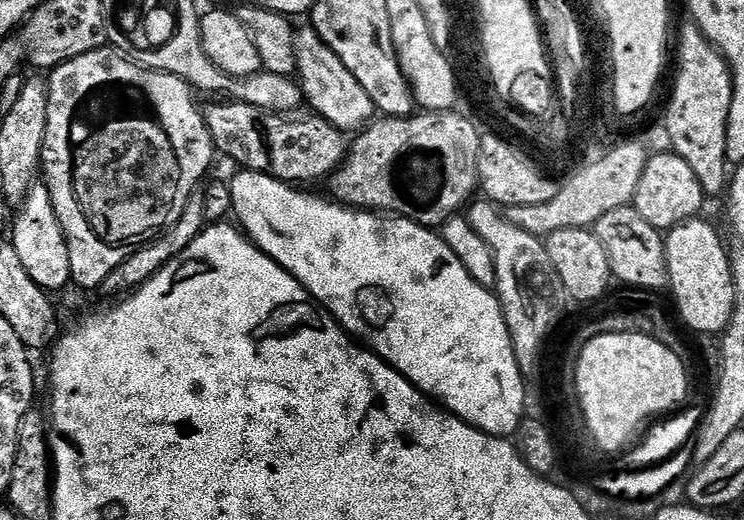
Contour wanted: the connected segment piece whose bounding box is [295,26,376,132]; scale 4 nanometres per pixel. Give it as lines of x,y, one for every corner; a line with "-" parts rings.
299,27
295,34
295,58
298,80
304,92
307,107
315,115
330,121
335,128
343,132
363,129
376,114
373,100
359,85
354,74
346,69
342,60
324,42
315,28

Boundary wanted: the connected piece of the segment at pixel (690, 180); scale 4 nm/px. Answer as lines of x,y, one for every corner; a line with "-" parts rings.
665,150
661,156
653,155
648,161
646,170
638,184
638,190
634,197
634,207
650,226
661,230
671,230
685,224
688,220
695,220
701,215
706,197
702,188
702,182
698,180
698,174
690,168
690,165
678,155

